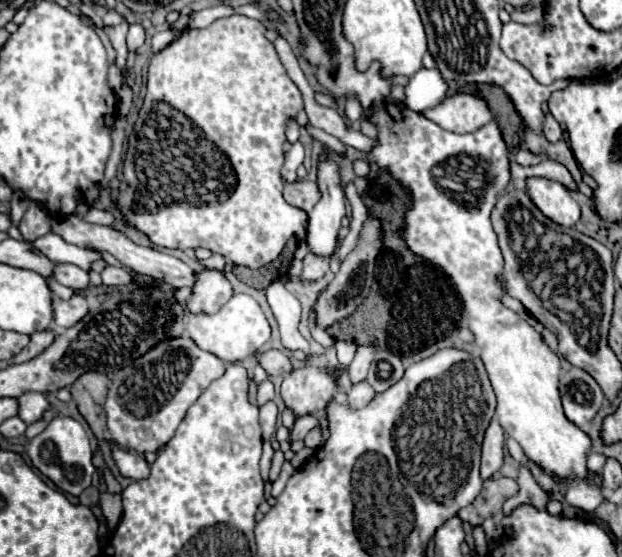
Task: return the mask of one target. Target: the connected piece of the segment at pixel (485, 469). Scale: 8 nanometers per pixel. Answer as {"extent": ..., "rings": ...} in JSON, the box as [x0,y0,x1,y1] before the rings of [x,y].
{"extent":[481,418,505,478],"rings":[[[497,418],[489,422],[485,430],[483,448],[481,448],[481,478],[491,478],[503,466],[503,448],[505,448],[505,434],[499,426]]]}

